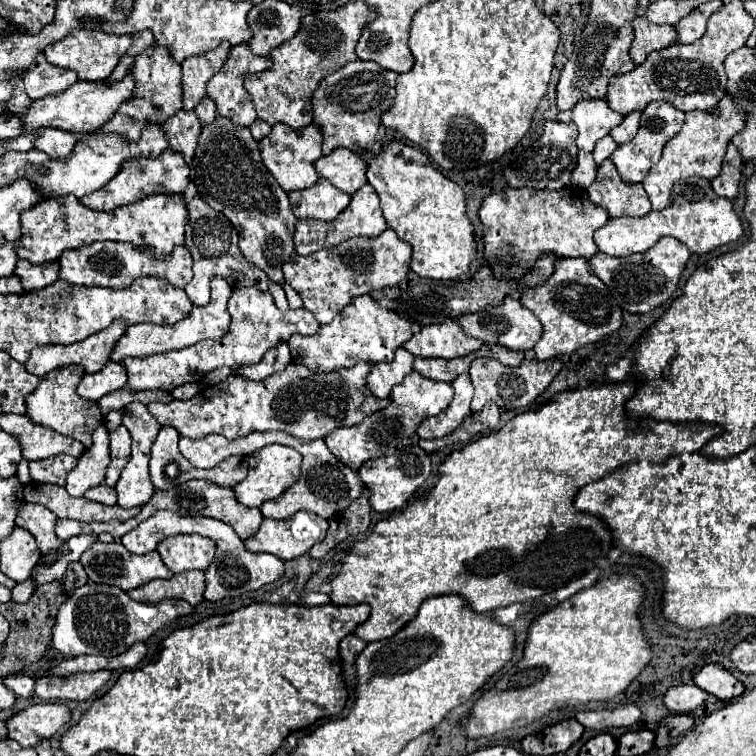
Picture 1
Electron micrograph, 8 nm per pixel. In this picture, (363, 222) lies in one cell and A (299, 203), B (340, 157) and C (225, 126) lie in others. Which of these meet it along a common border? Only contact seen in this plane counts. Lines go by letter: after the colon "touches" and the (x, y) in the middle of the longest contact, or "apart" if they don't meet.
A: touches (329, 220)
B: touches (359, 188)
C: touches (292, 237)

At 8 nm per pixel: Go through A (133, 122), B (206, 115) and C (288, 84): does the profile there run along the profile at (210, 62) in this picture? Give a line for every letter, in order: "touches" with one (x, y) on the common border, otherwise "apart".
A: touches (181, 85)
B: touches (198, 101)
C: apart

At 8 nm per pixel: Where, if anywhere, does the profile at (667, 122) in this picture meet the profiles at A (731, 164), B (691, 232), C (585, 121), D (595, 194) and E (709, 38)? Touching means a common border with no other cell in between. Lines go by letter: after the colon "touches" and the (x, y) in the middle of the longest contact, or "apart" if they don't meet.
A: apart
B: apart
C: apart
D: touches (620, 175)
E: touches (664, 100)

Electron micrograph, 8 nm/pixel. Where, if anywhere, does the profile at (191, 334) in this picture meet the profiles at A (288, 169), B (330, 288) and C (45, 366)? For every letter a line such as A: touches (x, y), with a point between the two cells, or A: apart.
A: apart
B: apart
C: touches (116, 342)

